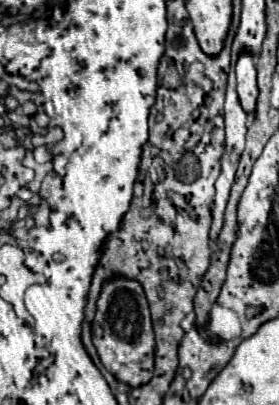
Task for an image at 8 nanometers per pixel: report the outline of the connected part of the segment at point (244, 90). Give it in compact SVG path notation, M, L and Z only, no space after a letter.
M243 54L235 66L237 72L237 94L241 108L253 116L255 114L255 104L257 104L257 70L253 66L253 58L249 54Z

